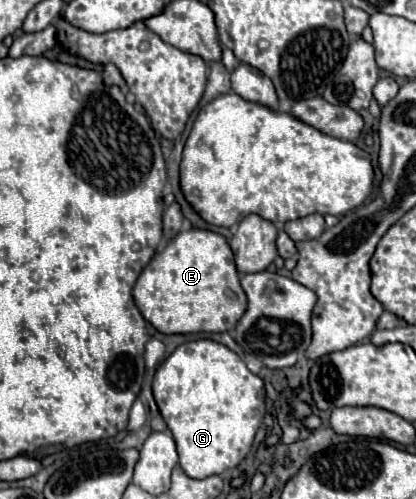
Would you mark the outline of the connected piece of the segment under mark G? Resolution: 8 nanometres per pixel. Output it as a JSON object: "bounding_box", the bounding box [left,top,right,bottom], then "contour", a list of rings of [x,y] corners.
{"bounding_box":[153,339,267,479],"contour":[[[211,339],[181,343],[167,357],[155,371],[153,397],[177,443],[179,465],[193,479],[205,479],[209,475],[221,475],[227,469],[235,469],[247,457],[267,407],[263,379],[253,375],[237,353]]]}

